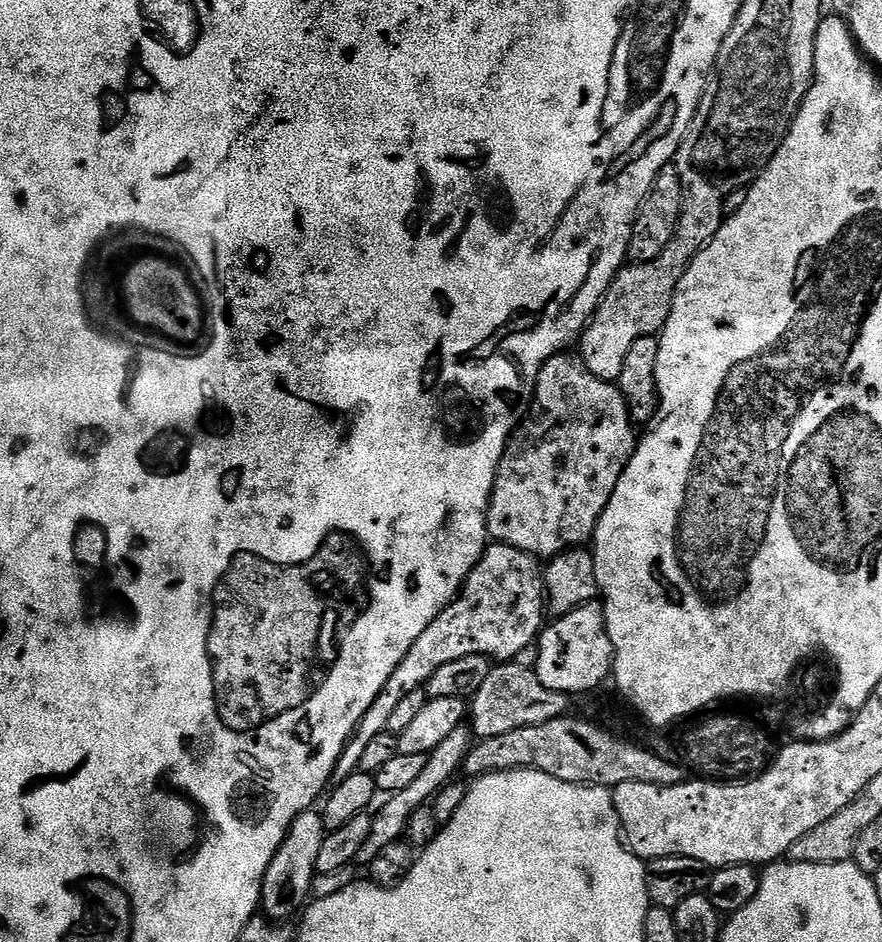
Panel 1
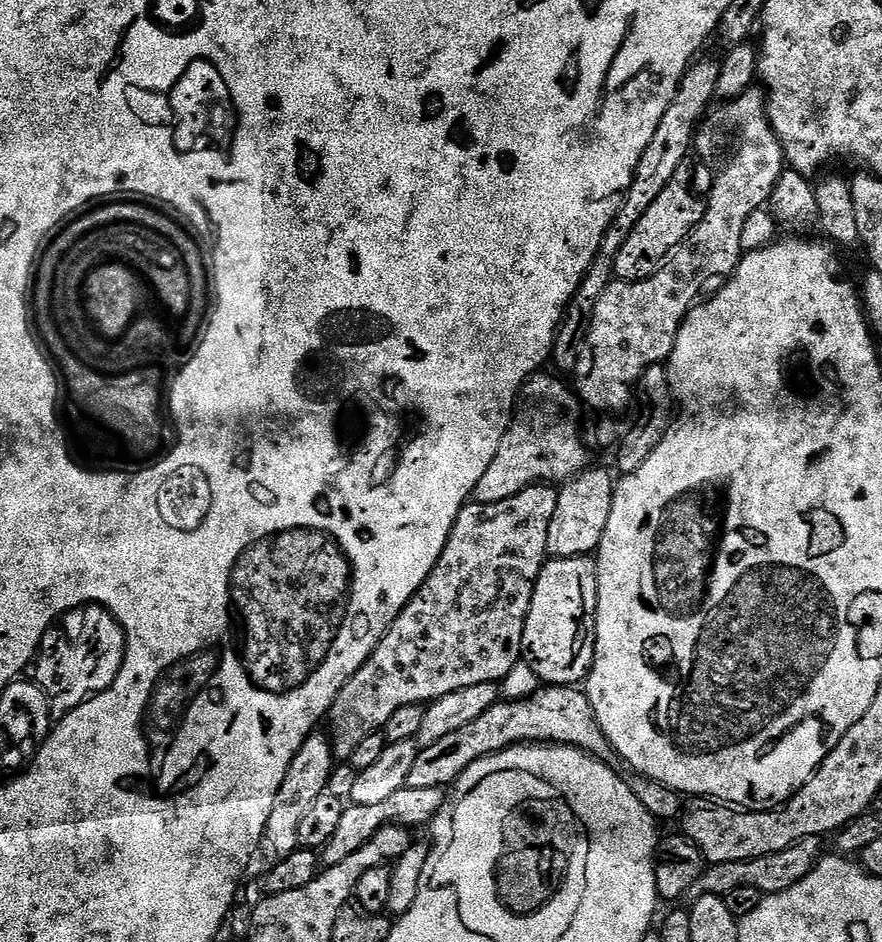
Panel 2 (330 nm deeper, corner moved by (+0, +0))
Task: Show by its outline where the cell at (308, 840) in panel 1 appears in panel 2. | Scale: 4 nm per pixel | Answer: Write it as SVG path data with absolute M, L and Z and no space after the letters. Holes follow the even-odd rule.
M317 730L302 742L298 754L290 762L290 770L286 770L286 778L278 790L278 798L274 798L274 810L270 810L270 818L266 822L264 844L273 852L273 857L289 856L300 848L298 842L298 826L306 810L314 806L314 798L328 791L328 779L334 767L332 742L323 731Z

